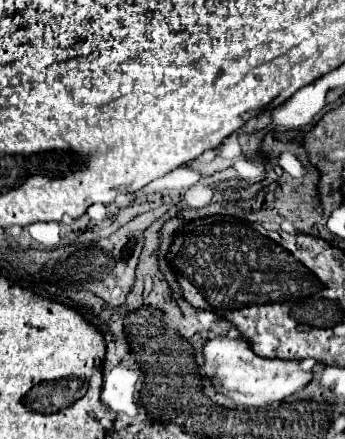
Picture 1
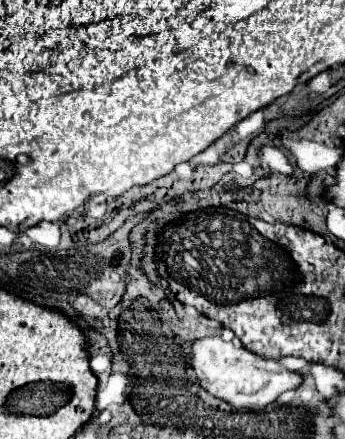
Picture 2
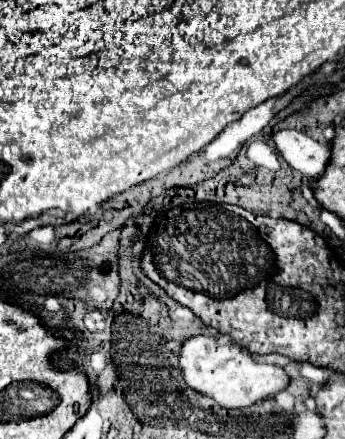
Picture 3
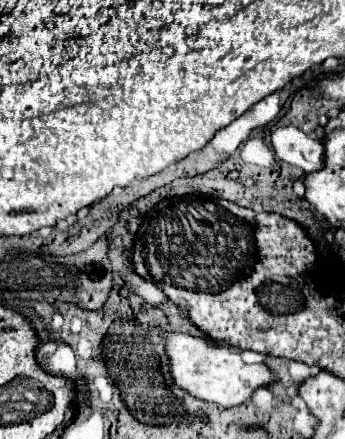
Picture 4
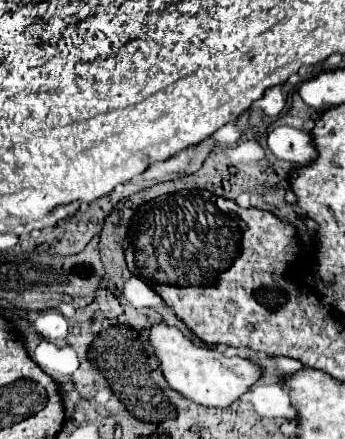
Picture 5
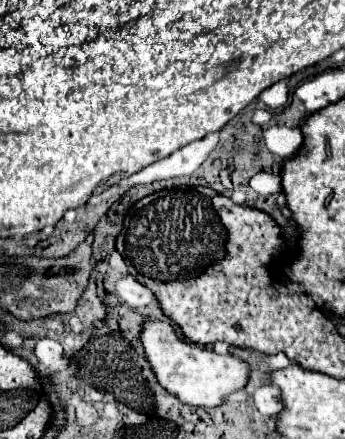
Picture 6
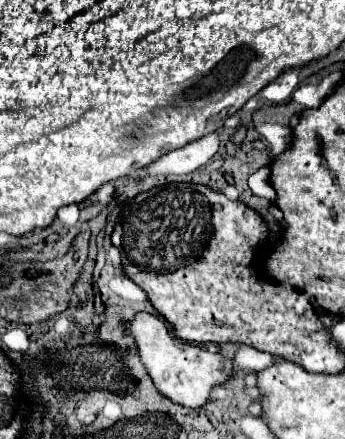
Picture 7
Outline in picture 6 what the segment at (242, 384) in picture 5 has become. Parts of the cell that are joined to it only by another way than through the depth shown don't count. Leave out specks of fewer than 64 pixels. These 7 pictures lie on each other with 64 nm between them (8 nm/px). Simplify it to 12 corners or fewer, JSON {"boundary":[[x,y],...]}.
{"boundary":[[148,320],[146,358],[188,406],[220,406],[248,362],[186,342]]}

